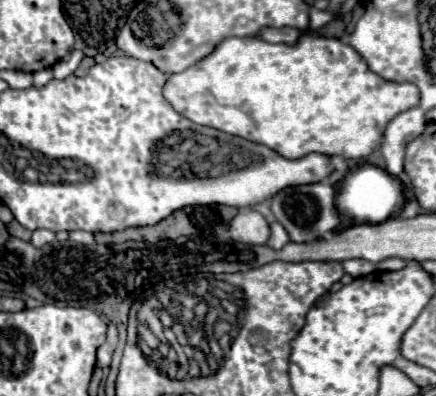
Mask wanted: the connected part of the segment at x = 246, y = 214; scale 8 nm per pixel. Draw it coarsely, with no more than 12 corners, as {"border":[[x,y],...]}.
{"border":[[240,210],[230,236],[244,244],[266,244],[270,226],[260,212]]}

